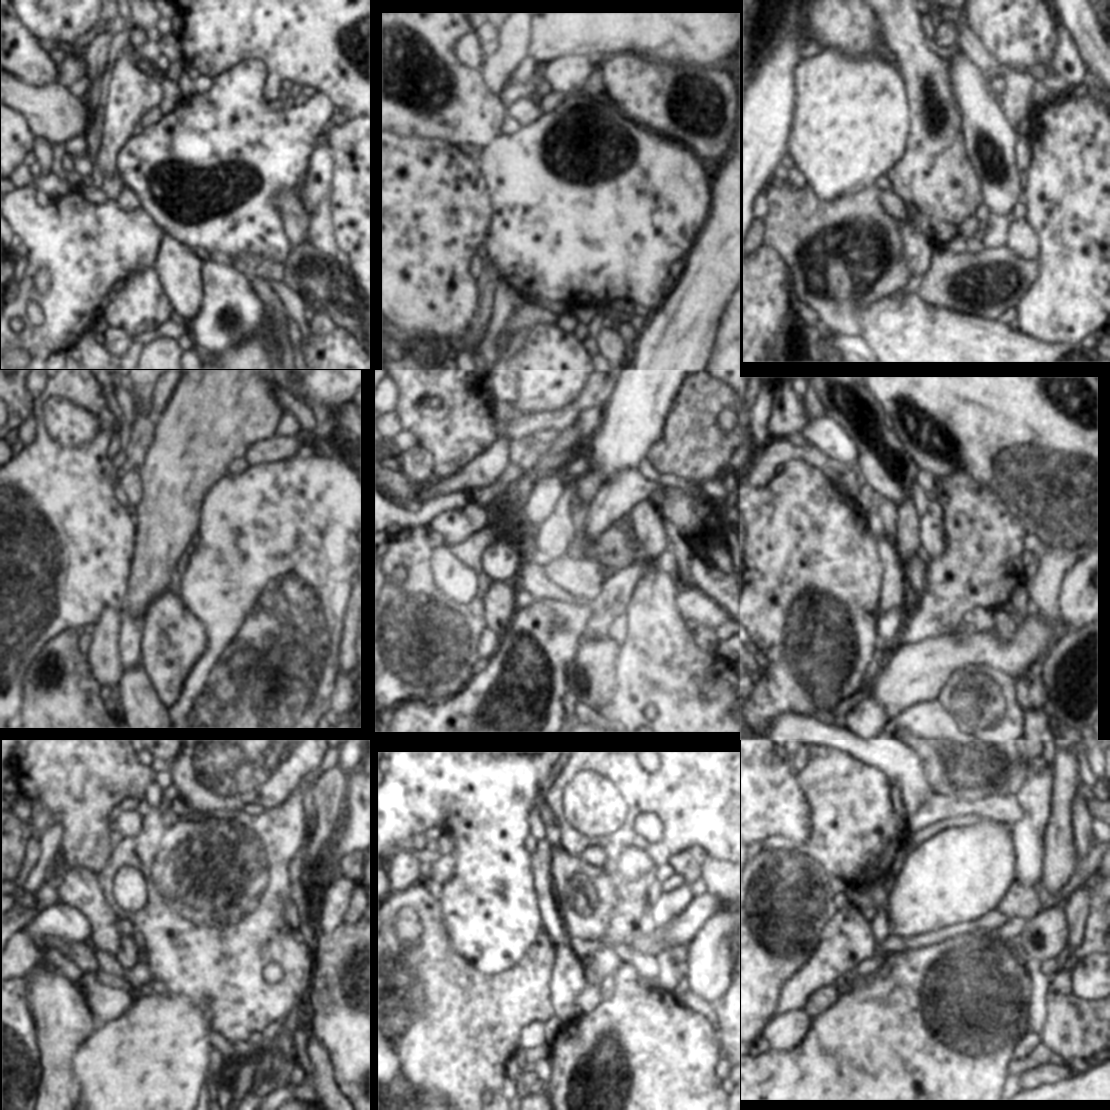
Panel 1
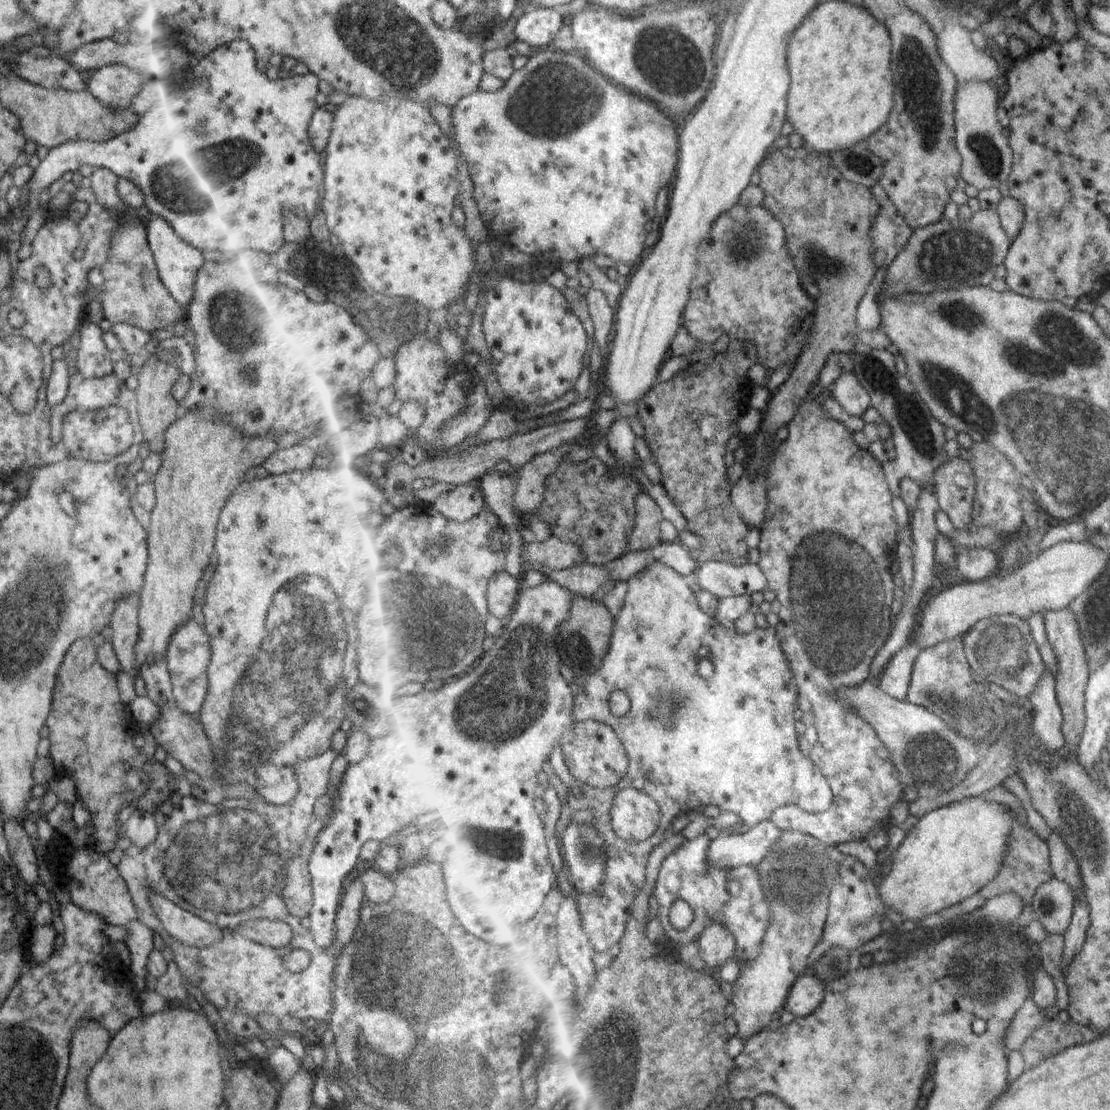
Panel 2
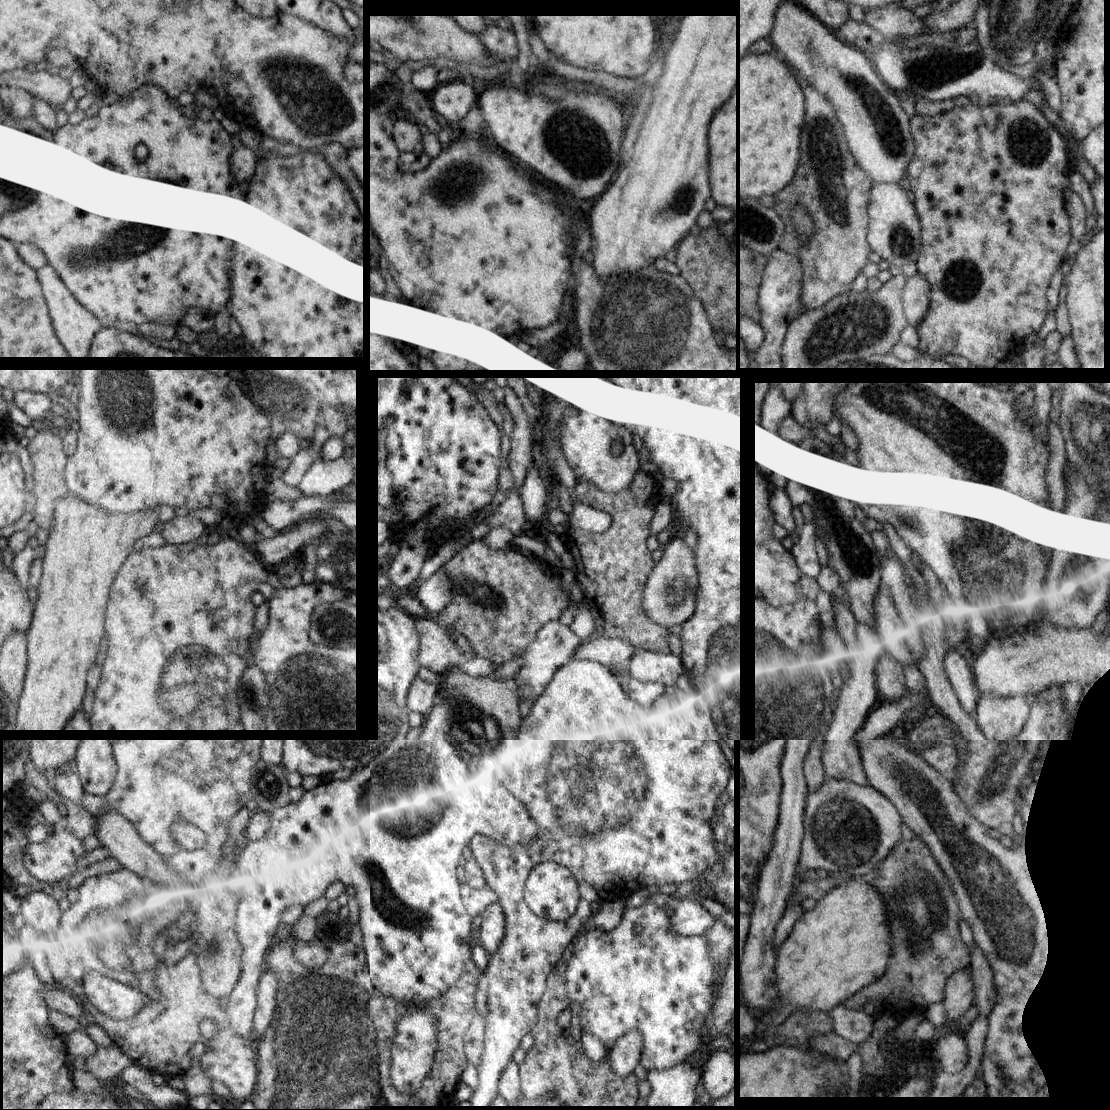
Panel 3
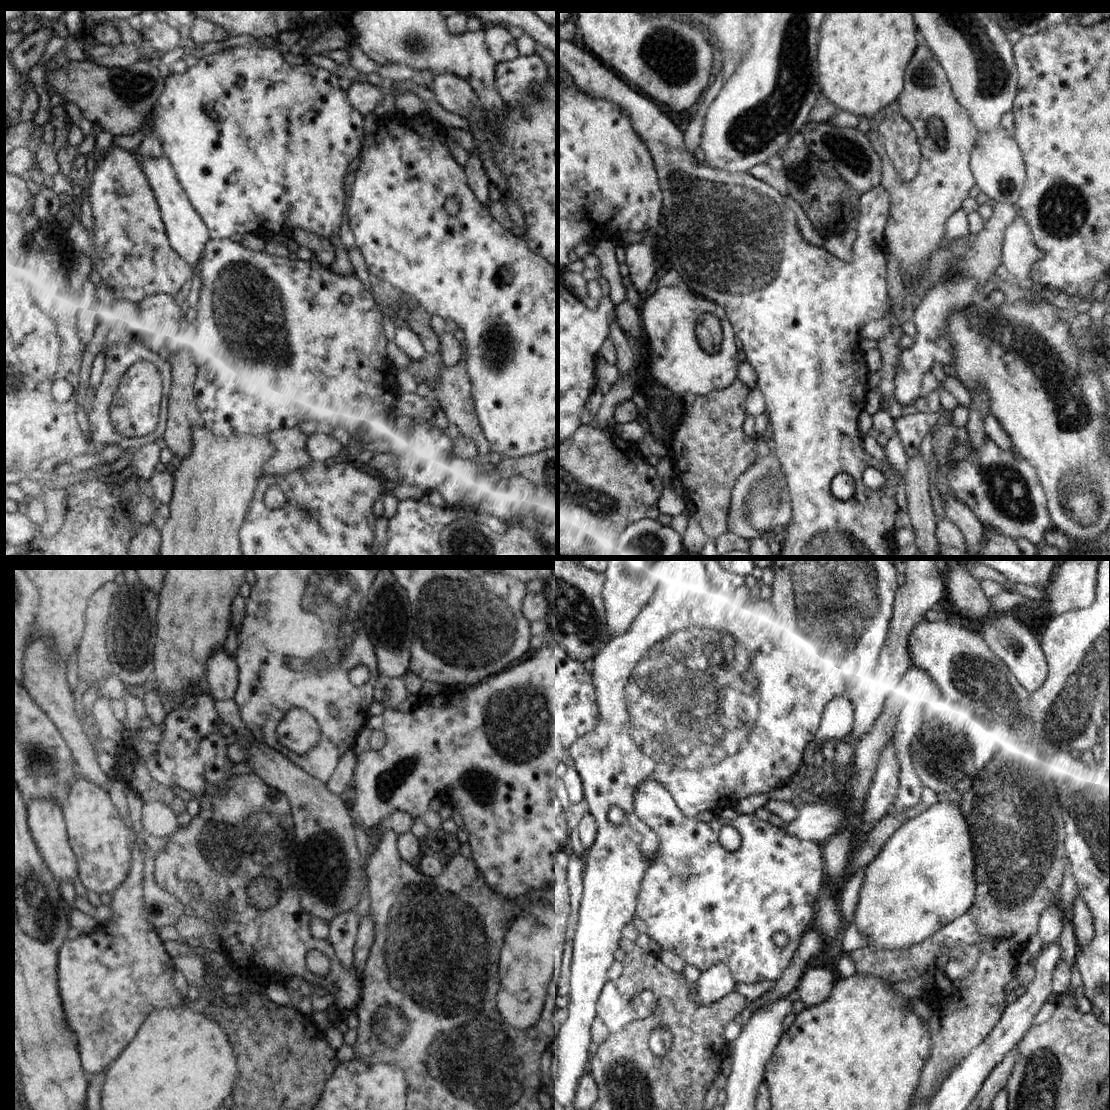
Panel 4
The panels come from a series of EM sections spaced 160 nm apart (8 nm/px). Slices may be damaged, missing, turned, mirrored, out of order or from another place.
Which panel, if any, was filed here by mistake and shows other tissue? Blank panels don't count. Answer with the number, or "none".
none

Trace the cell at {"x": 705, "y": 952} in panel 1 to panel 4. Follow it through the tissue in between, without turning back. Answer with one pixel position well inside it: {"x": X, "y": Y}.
{"x": 713, "y": 985}

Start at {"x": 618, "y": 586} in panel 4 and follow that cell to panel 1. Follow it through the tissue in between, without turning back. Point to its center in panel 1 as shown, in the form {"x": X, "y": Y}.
{"x": 647, "y": 524}

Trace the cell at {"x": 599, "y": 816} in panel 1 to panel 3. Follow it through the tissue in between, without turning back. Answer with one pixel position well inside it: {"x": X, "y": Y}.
{"x": 392, "y": 829}

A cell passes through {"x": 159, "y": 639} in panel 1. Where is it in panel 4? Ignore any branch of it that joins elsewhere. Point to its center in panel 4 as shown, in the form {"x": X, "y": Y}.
{"x": 223, "y": 672}

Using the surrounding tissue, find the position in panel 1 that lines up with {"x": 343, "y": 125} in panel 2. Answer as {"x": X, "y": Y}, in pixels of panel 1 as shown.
{"x": 355, "y": 149}

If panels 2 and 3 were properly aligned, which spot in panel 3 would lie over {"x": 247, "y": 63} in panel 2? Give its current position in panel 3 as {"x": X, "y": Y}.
{"x": 162, "y": 103}

